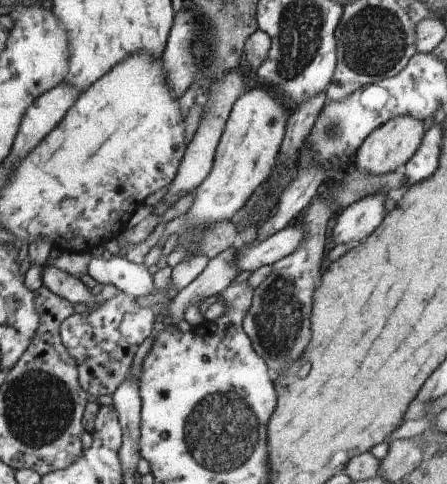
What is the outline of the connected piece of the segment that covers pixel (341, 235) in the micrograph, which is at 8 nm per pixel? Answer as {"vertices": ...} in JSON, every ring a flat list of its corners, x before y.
{"vertices":[[375,193,361,199,359,202,350,202,349,206,340,211,331,236,335,245,348,244,368,238,384,219,384,193]]}

